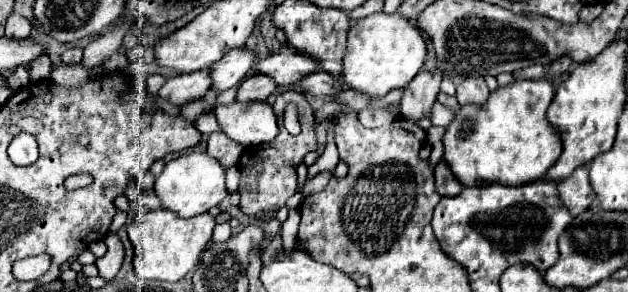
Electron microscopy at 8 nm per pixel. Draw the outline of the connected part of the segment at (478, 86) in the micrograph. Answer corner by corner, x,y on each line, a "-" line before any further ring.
468,76
456,88
456,98
458,98
460,106
470,104
470,102
482,104
488,98
488,94
490,94
490,90
488,90
484,78
472,78
472,76

